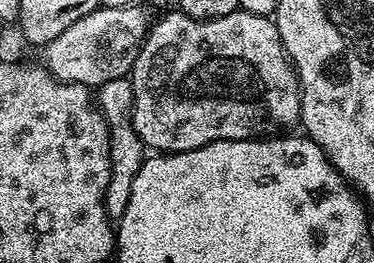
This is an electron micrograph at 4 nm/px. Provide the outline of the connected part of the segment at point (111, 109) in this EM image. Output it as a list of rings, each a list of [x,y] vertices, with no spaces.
[[[131,78],[108,79],[108,83],[97,86],[96,104],[110,129],[110,178],[104,191],[102,206],[106,208],[106,216],[111,222],[117,223],[128,207],[128,198],[132,195],[132,182],[135,181],[143,161],[148,156],[140,135],[136,135],[130,114],[134,109],[134,86]]]

